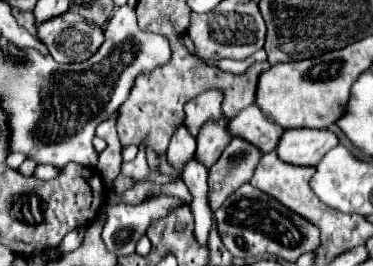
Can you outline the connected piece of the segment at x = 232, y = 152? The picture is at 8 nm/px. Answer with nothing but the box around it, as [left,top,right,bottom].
[208,138,262,210]

